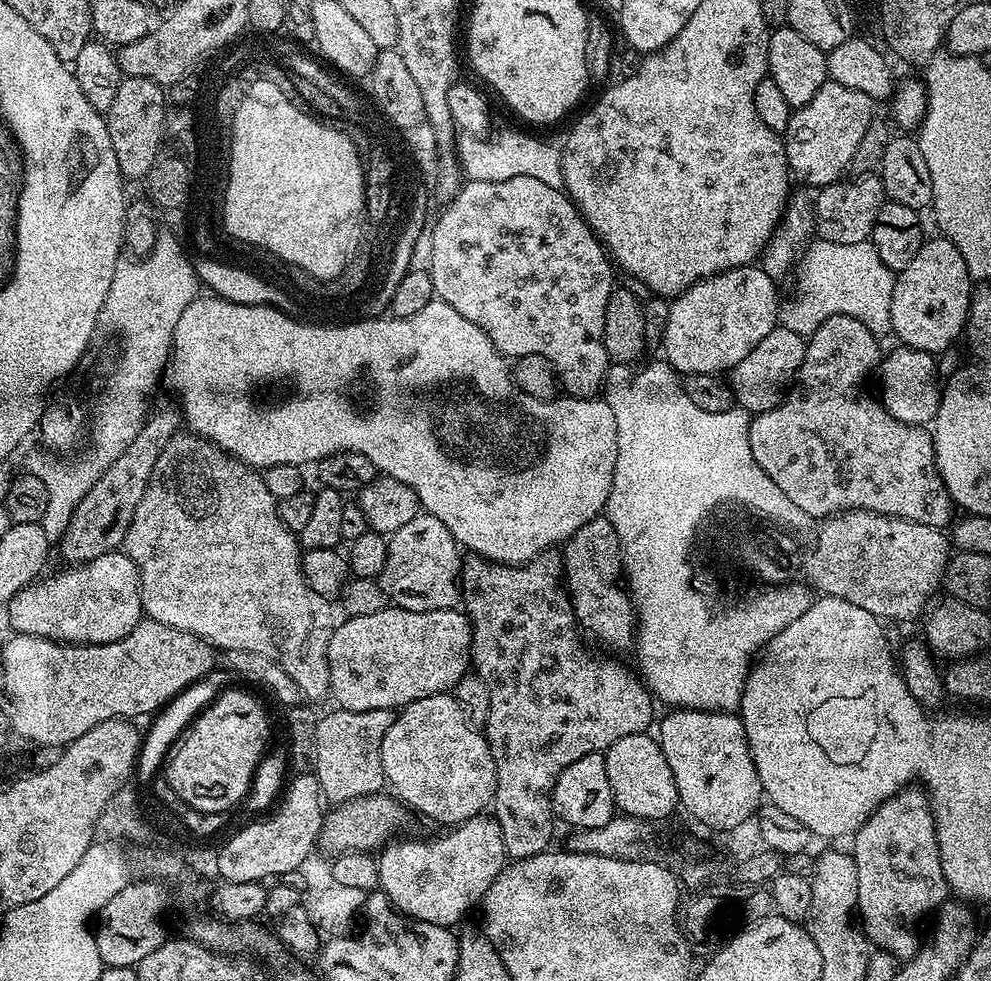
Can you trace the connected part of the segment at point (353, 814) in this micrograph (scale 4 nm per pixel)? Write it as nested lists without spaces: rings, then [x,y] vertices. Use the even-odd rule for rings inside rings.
[[[383,791],[375,792],[369,796],[362,798],[354,798],[345,804],[337,804],[325,815],[324,824],[320,827],[320,837],[318,839],[319,847],[324,847],[331,854],[339,854],[341,852],[371,852],[383,849],[384,845],[397,839],[401,835],[400,832],[408,824],[408,816],[410,812],[407,807],[395,795],[387,794],[384,796]]]

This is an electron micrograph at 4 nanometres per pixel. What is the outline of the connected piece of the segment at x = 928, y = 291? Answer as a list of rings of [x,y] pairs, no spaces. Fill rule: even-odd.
[[[932,238],[925,239],[924,245],[918,250],[918,254],[914,254],[914,259],[910,261],[910,266],[906,266],[906,270],[895,273],[896,281],[894,282],[894,294],[890,298],[890,322],[892,323],[891,335],[897,336],[899,343],[906,348],[913,348],[914,350],[926,350],[933,354],[939,354],[946,349],[953,347],[957,343],[956,339],[961,339],[962,333],[965,331],[968,322],[968,303],[972,300],[974,291],[974,281],[968,272],[966,266],[966,258],[962,258],[962,254],[958,250],[958,246],[954,246],[954,242],[947,238],[939,238],[940,240],[932,240]]]

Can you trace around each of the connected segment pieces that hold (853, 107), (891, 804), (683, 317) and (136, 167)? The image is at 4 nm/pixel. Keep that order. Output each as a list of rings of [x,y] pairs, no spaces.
[[[827,80],[810,102],[793,111],[782,133],[789,173],[806,183],[803,185],[816,190],[837,183],[849,171],[854,150],[858,150],[858,142],[862,142],[862,134],[866,134],[874,122],[872,108],[874,102],[862,94],[862,90],[850,90],[850,86]]]
[[[916,786],[901,788],[872,811],[870,818],[866,818],[864,825],[855,832],[852,842],[850,855],[858,866],[856,910],[862,931],[879,951],[889,952],[900,962],[908,960],[918,947],[916,927],[919,926],[920,919],[927,912],[935,913],[950,896],[938,850],[936,823],[932,817],[927,795]]]
[[[745,266],[731,268],[690,286],[671,301],[672,309],[666,312],[662,337],[663,359],[680,374],[724,374],[735,368],[742,358],[746,358],[746,354],[750,354],[750,350],[754,350],[754,346],[758,346],[758,342],[762,342],[762,338],[766,338],[766,334],[778,327],[776,284],[773,277],[764,273],[763,267]]]
[[[124,76],[118,90],[110,102],[106,119],[110,146],[114,146],[114,158],[118,160],[118,170],[125,178],[132,176],[147,177],[152,169],[152,154],[156,147],[156,138],[160,133],[162,106],[166,99],[165,89],[158,82],[141,76]]]

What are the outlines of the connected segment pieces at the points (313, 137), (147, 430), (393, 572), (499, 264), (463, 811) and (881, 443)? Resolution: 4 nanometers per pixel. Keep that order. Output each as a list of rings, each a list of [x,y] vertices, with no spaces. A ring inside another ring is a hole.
[[[264,98],[242,100],[233,114],[222,213],[227,217],[228,228],[236,236],[267,245],[281,256],[303,264],[316,275],[332,275],[339,271],[344,261],[359,215],[360,171],[355,152],[339,132],[321,123],[303,107],[270,103],[274,102]]]
[[[175,407],[168,408],[165,412],[153,411],[144,422],[144,428],[114,458],[114,462],[90,486],[86,498],[78,502],[74,514],[70,518],[70,526],[66,534],[58,541],[60,556],[69,565],[75,566],[85,564],[88,560],[98,558],[107,552],[115,552],[124,543],[124,535],[128,532],[128,527],[134,516],[134,510],[142,498],[144,488],[148,484],[148,479],[152,473],[152,467],[158,462],[160,452],[166,443],[166,438],[177,435],[181,427],[182,417]]]
[[[421,511],[420,515],[410,518],[406,526],[391,533],[387,541],[386,566],[378,577],[378,583],[385,597],[395,607],[415,612],[457,607],[460,600],[462,549],[450,530],[438,522],[438,518]]]
[[[519,176],[518,178],[506,178],[502,182],[482,182],[481,180],[475,182],[468,182],[461,187],[460,191],[443,205],[444,209],[440,212],[440,217],[436,220],[436,225],[431,225],[430,234],[432,230],[432,264],[430,263],[430,271],[432,274],[432,281],[434,282],[434,290],[436,296],[450,306],[454,306],[454,310],[458,310],[458,314],[462,314],[462,318],[466,318],[466,322],[474,322],[474,326],[478,326],[483,332],[487,332],[490,342],[498,349],[498,351],[506,357],[515,358],[518,356],[525,356],[526,354],[542,354],[542,358],[546,358],[550,363],[556,365],[558,373],[558,384],[561,389],[569,396],[576,396],[580,400],[587,400],[595,397],[597,393],[604,387],[604,381],[608,375],[610,361],[606,354],[606,346],[604,345],[604,323],[606,322],[606,302],[610,298],[614,281],[612,281],[612,272],[614,273],[613,265],[610,263],[609,257],[606,255],[606,249],[600,243],[598,237],[589,228],[588,223],[584,217],[580,215],[580,209],[568,199],[567,195],[561,189],[554,186],[546,186],[546,182],[538,182],[538,178],[526,178]]]
[[[447,692],[434,694],[430,698],[418,698],[418,702],[410,702],[399,709],[392,717],[390,730],[386,730],[382,738],[380,765],[390,788],[392,784],[391,791],[413,813],[421,812],[440,824],[448,824],[444,826],[462,824],[465,820],[491,809],[496,793],[496,767],[492,751],[483,731],[468,725],[455,695]]]
[[[849,316],[826,318],[826,322],[822,322],[818,326],[818,330],[814,330],[812,335],[807,337],[802,366],[796,374],[796,379],[785,391],[780,403],[770,410],[755,413],[749,419],[750,454],[754,454],[754,462],[758,462],[758,466],[762,466],[762,470],[766,470],[766,474],[770,474],[770,482],[774,482],[774,486],[778,486],[778,490],[782,490],[782,494],[786,494],[786,498],[790,498],[790,502],[794,502],[794,506],[798,506],[798,510],[802,510],[810,518],[823,518],[833,516],[836,512],[849,512],[851,508],[861,508],[867,512],[877,512],[883,516],[897,516],[903,520],[918,522],[922,526],[941,530],[947,529],[954,519],[954,505],[952,496],[946,490],[940,472],[936,469],[936,447],[932,444],[931,431],[925,430],[919,424],[898,422],[898,418],[891,416],[879,399],[872,397],[871,400],[864,393],[864,379],[871,372],[873,375],[877,371],[882,359],[880,344],[881,341],[876,335],[870,330],[866,330],[866,326],[862,326],[862,322],[858,322],[858,318],[850,318]]]

